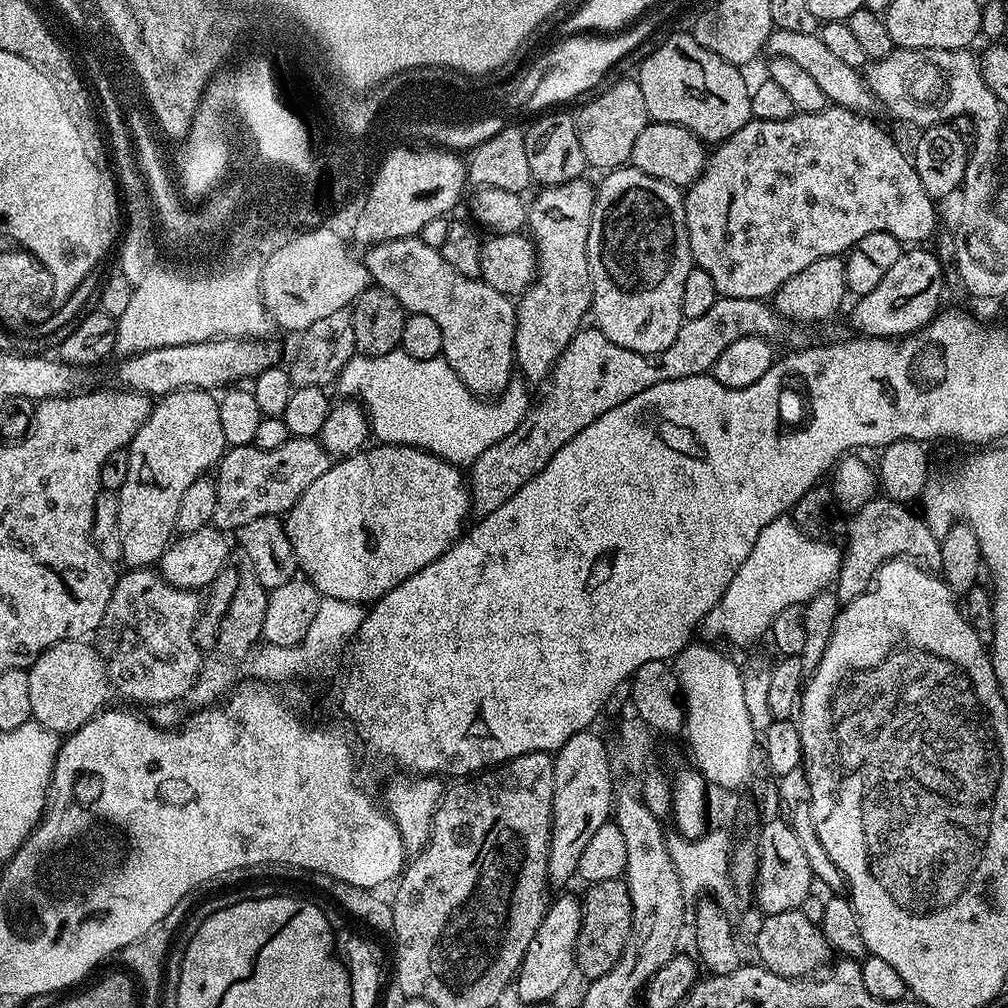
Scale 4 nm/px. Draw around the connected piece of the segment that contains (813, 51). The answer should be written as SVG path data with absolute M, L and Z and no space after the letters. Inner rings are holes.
M777 28L770 34L766 52L769 57L790 58L790 62L802 66L802 70L807 70L813 76L815 84L822 89L822 94L826 94L828 101L835 107L849 108L865 114L873 111L871 108L872 104L874 108L874 97L872 91L868 89L867 79L857 69L846 66L846 62L841 62L824 45L822 38L816 32L797 34L794 30Z

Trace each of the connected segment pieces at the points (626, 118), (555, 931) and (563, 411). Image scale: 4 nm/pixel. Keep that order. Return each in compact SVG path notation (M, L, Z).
M635 79L620 80L617 84L610 85L601 96L582 105L580 113L575 113L574 119L585 165L589 169L604 168L603 170L622 168L631 161L634 141L650 122L642 90Z
M560 896L551 901L544 921L534 930L530 946L520 963L520 971L514 977L514 992L524 1004L540 1004L556 996L564 983L576 972L576 939L582 926L582 903L572 896Z
M720 296L714 302L714 306L710 306L710 310L706 310L706 314L702 314L702 318L684 320L678 330L678 338L674 338L674 342L670 342L670 346L666 346L666 350L655 352L653 356L626 350L622 346L610 342L610 338L606 338L606 334L602 334L600 329L595 326L581 327L580 331L576 333L576 337L569 342L566 350L558 358L555 368L552 369L551 383L547 385L548 393L537 404L535 401L529 407L528 413L524 415L524 420L518 426L518 430L514 430L514 434L502 438L502 442L490 446L490 450L482 450L480 457L470 466L466 483L470 493L471 507L475 511L477 508L477 513L480 514L498 510L498 506L502 506L502 502L514 498L514 494L518 494L518 490L522 490L522 486L526 486L526 482L530 482L530 478L534 478L534 474L542 471L546 462L550 462L550 458L554 458L554 454L558 454L558 450L562 450L562 446L566 446L566 442L570 442L570 438L574 438L574 434L586 430L586 426L590 426L590 422L594 422L594 418L602 418L602 414L606 414L606 410L614 410L614 406L634 398L634 394L642 394L642 390L646 390L658 382L670 382L678 378L690 378L711 373L714 362L718 362L718 354L722 354L722 350L726 350L726 346L730 346L730 342L743 336L763 336L765 340L772 342L775 341L775 336L783 334L784 327L786 327L785 321L777 314L771 303L764 300L730 298L729 296Z

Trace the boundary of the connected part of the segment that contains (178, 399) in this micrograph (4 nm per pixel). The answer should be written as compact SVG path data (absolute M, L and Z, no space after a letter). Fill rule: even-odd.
M179 388L177 392L161 396L153 403L151 414L138 434L134 434L127 447L130 471L126 473L126 482L122 482L118 493L118 538L122 538L122 560L125 565L128 563L129 569L147 568L159 561L176 532L182 494L190 490L199 476L211 473L219 465L220 457L226 451L219 409L220 401L211 391L203 388Z

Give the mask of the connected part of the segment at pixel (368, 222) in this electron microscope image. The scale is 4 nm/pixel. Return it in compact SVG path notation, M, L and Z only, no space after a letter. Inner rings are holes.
M440 146L398 147L393 147L387 153L389 156L379 161L367 185L364 209L352 228L353 238L363 246L416 236L426 222L434 222L439 216L447 217L466 189L466 164L456 157L455 151Z

